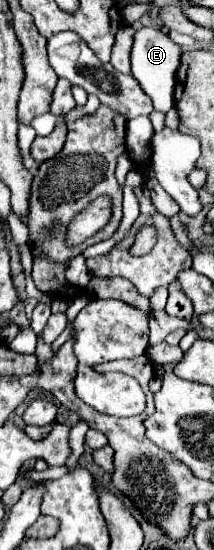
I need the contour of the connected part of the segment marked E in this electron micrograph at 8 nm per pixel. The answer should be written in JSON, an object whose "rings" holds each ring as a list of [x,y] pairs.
{"rings":[[[142,27],[134,33],[132,47],[132,75],[144,89],[144,93],[152,99],[154,109],[168,113],[174,105],[174,85],[176,85],[176,69],[180,65],[182,49],[164,33],[154,27]]]}

